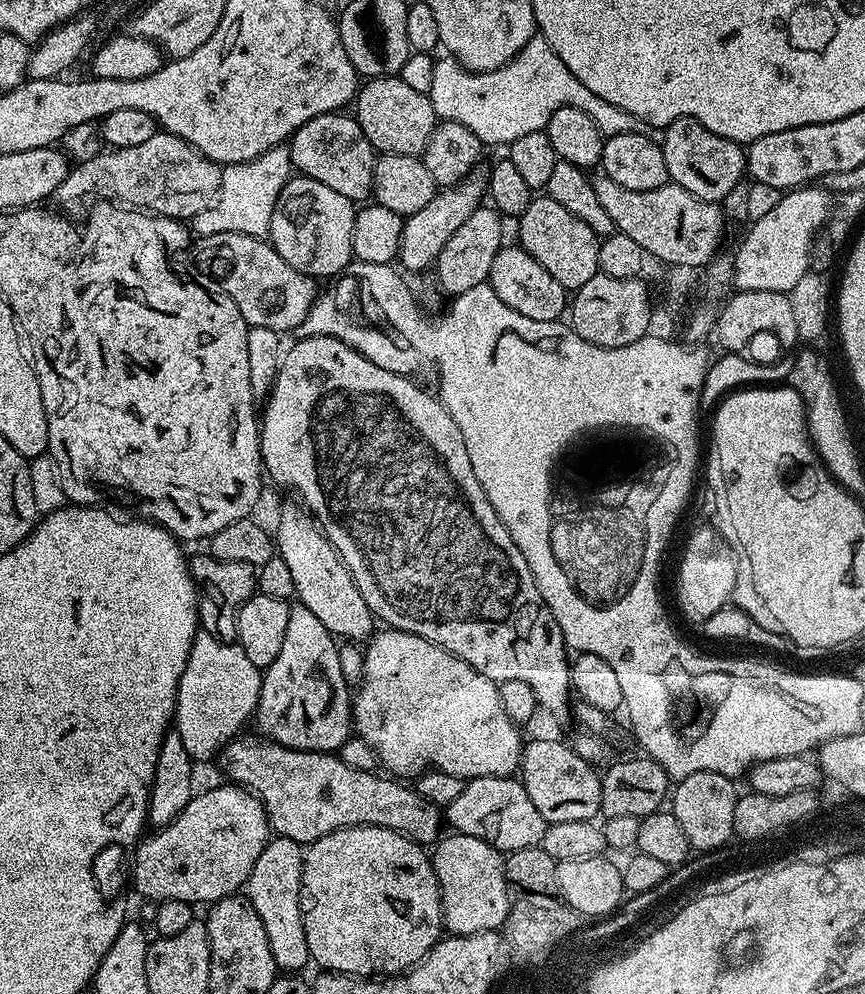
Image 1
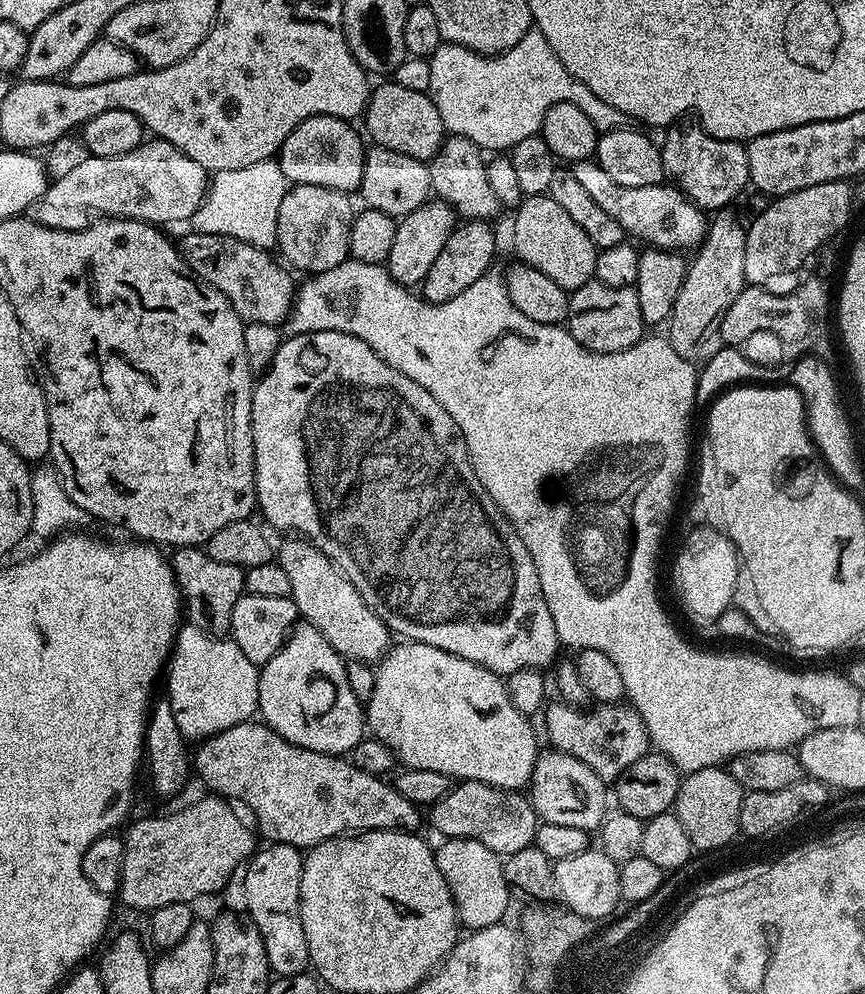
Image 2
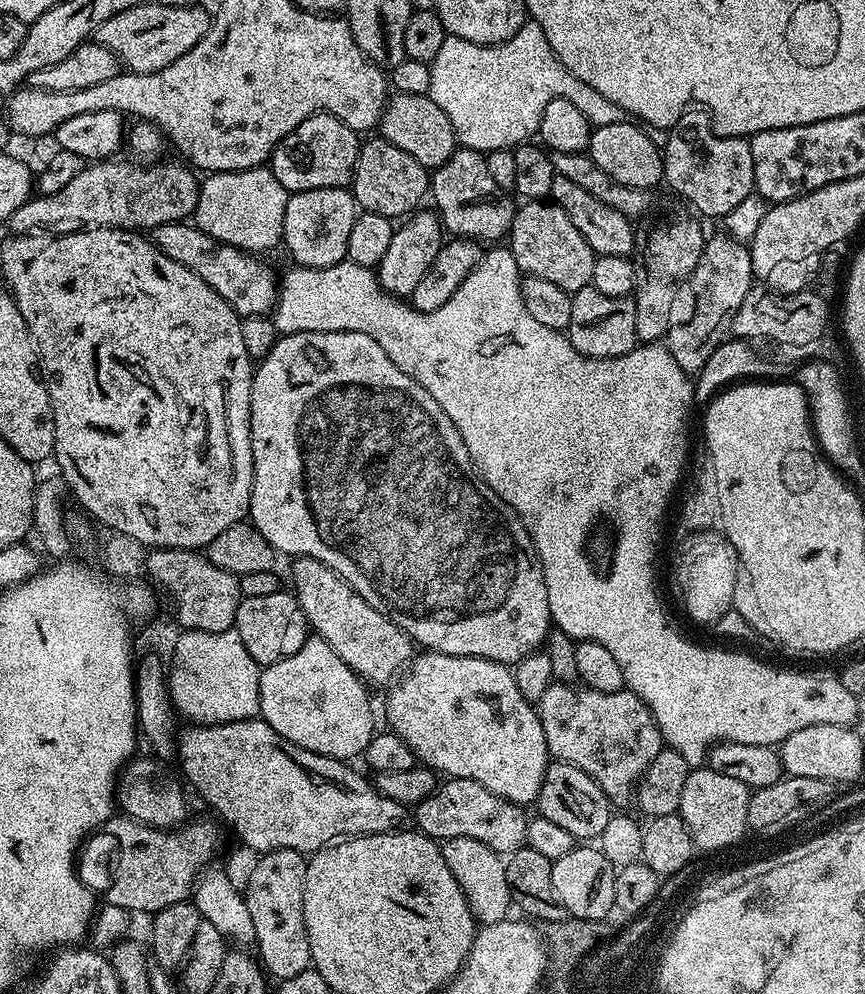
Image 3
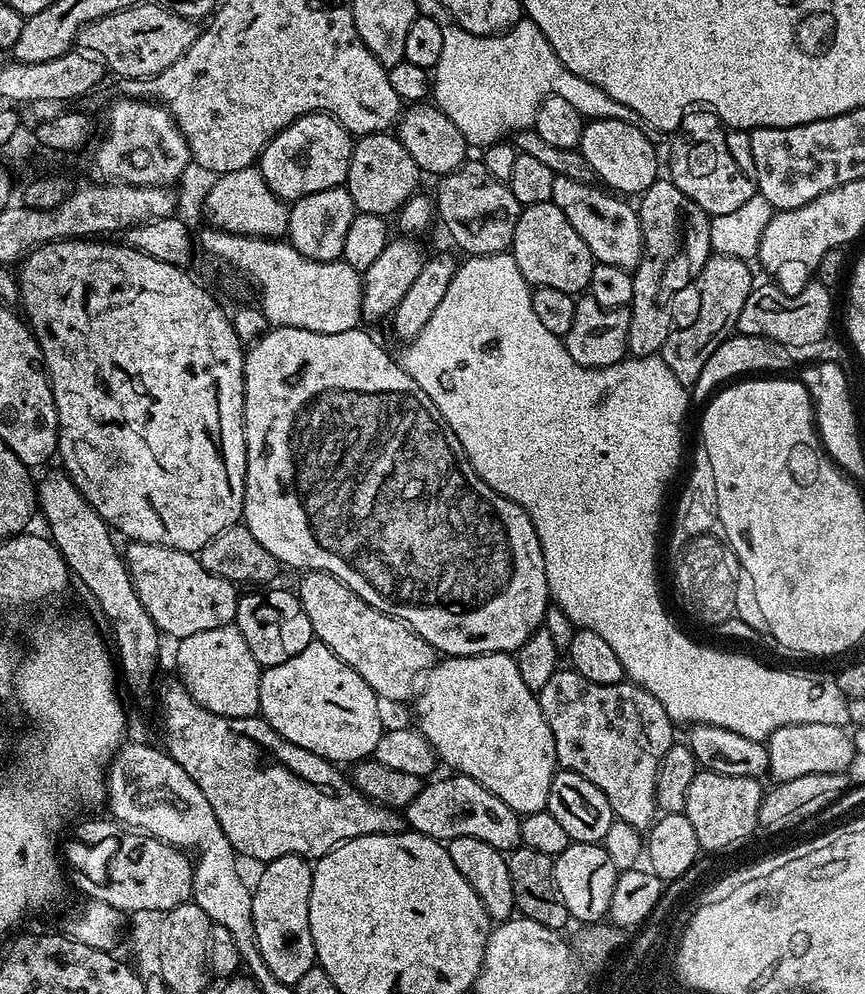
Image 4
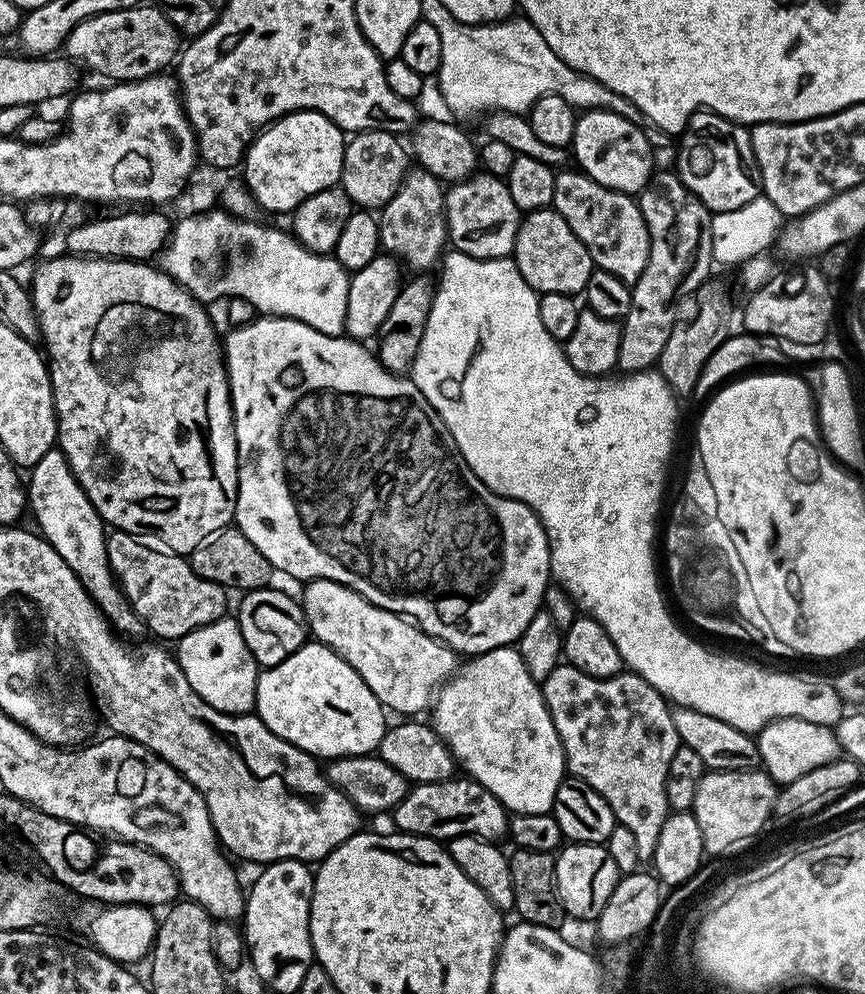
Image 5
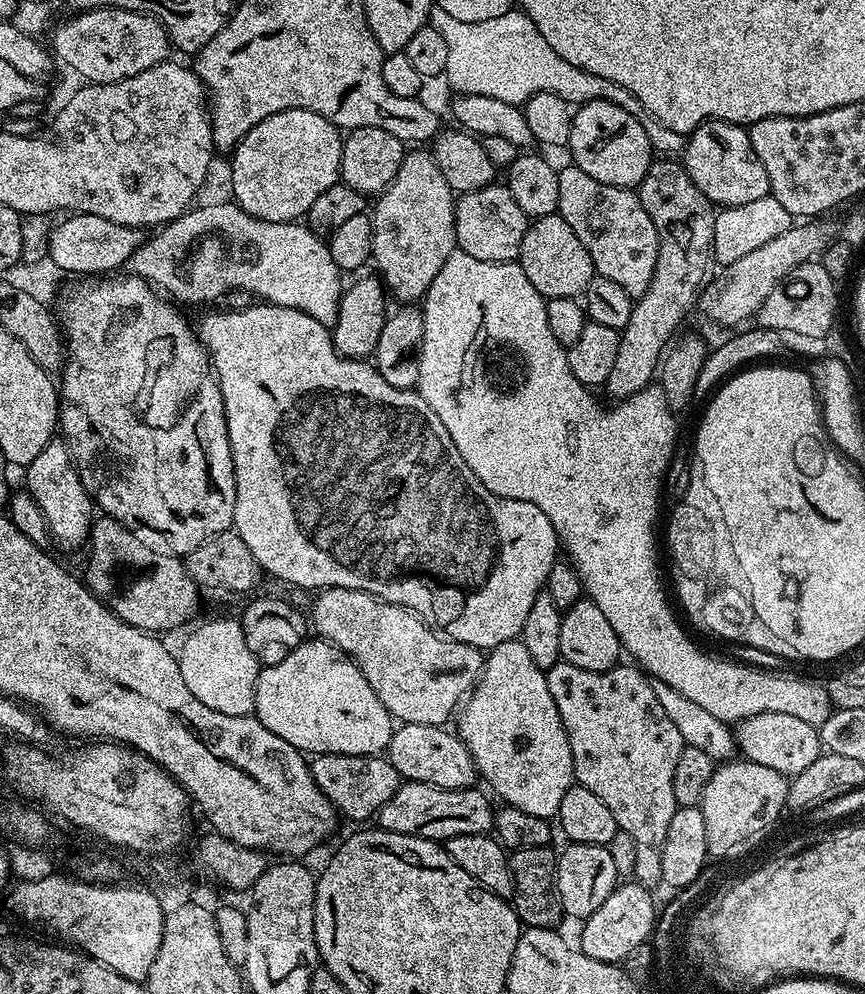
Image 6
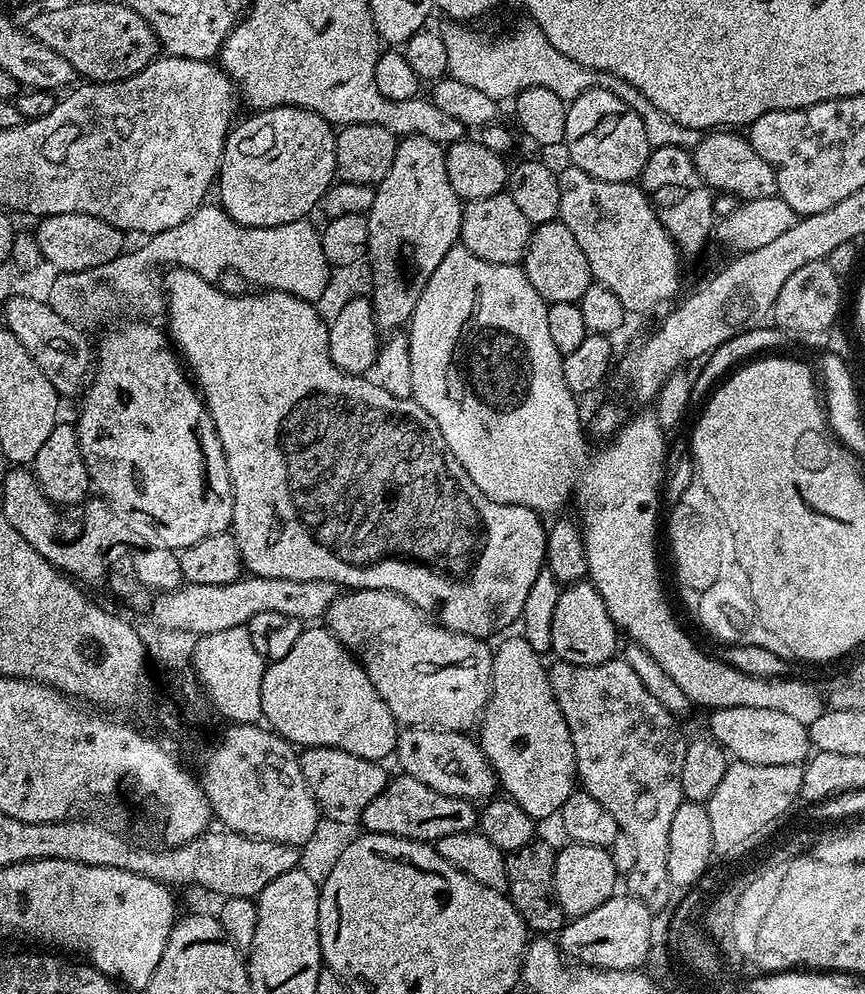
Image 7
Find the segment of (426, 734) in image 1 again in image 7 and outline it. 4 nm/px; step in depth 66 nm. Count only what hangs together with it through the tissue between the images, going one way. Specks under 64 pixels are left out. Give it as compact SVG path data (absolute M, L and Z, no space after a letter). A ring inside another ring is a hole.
M523 634L516 636L505 635L501 642L500 648L495 649L492 657L492 694L488 697L488 705L484 707L484 715L478 725L478 743L480 749L486 754L486 758L490 762L490 766L496 772L496 778L501 789L506 791L507 799L513 800L518 806L522 806L522 810L526 810L526 814L530 814L532 819L537 822L543 822L547 816L555 817L559 813L560 808L566 802L566 798L570 798L572 792L577 791L578 777L576 775L576 751L574 750L574 742L570 738L570 726L566 726L566 718L562 714L562 710L558 706L558 702L554 698L554 690L548 681L548 668L543 664L541 653L534 650L534 646L530 646L530 642L526 642Z

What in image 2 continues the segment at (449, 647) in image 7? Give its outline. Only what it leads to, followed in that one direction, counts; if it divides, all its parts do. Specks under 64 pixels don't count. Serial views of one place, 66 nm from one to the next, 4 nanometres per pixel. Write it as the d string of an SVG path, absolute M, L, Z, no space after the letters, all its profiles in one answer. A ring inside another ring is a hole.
M288 538L278 548L278 564L288 579L287 591L296 604L297 613L307 623L313 624L334 646L334 650L348 660L376 662L390 647L390 629L380 621L380 615L358 594L358 590L346 579L344 573L322 550L318 550L306 538Z

